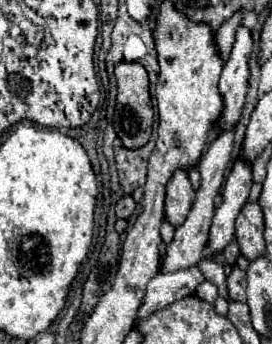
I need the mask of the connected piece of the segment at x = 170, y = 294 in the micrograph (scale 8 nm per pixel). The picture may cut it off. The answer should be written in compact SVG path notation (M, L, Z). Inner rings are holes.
M186 268L186 270L178 270L178 272L168 272L168 274L158 272L148 282L148 290L142 298L134 324L138 324L144 318L150 318L150 314L170 306L170 302L176 302L178 298L192 296L196 286L202 280L204 280L204 276L198 268Z

